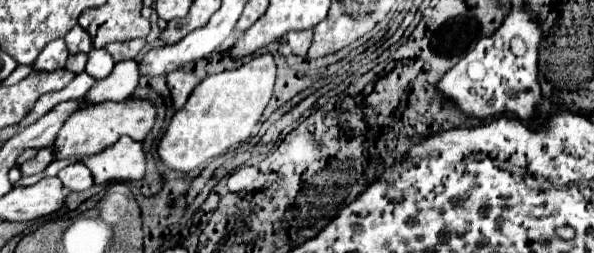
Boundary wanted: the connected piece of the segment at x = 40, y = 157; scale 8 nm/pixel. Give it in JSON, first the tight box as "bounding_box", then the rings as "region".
{"bounding_box":[19,146,55,176],"region":[[[45,146],[39,150],[39,154],[31,160],[27,160],[23,166],[19,166],[21,174],[23,176],[31,176],[31,174],[39,174],[43,172],[51,162],[55,160],[55,154],[53,154],[53,146]]]}

